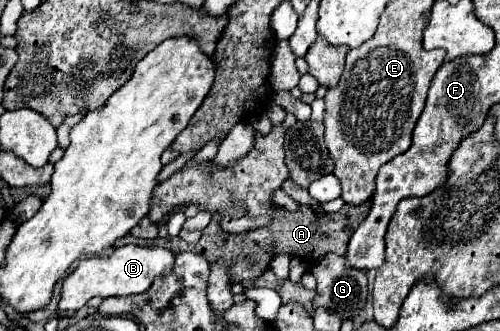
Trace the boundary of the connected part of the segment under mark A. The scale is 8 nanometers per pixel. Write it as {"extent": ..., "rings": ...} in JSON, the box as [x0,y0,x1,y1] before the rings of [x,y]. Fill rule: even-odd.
{"extent":[147,201,371,283],"rings":[[[371,201],[361,203],[361,205],[347,205],[345,203],[337,213],[323,213],[323,215],[315,213],[307,205],[303,205],[301,211],[295,211],[295,213],[279,207],[275,211],[275,217],[273,217],[269,227],[261,227],[261,229],[255,229],[255,231],[249,231],[243,235],[227,235],[227,233],[219,231],[219,219],[211,219],[211,223],[203,229],[203,237],[197,245],[195,243],[189,245],[179,237],[169,237],[169,239],[159,237],[159,239],[147,241],[147,243],[165,247],[173,253],[191,251],[191,253],[203,255],[209,263],[225,261],[229,267],[231,283],[241,283],[241,281],[259,277],[269,267],[269,261],[277,253],[289,253],[289,255],[295,255],[295,257],[309,261],[309,263],[315,263],[319,257],[323,257],[327,253],[345,255],[347,243],[349,243],[355,227],[359,227],[359,223],[369,215],[369,209],[371,209]]]}

